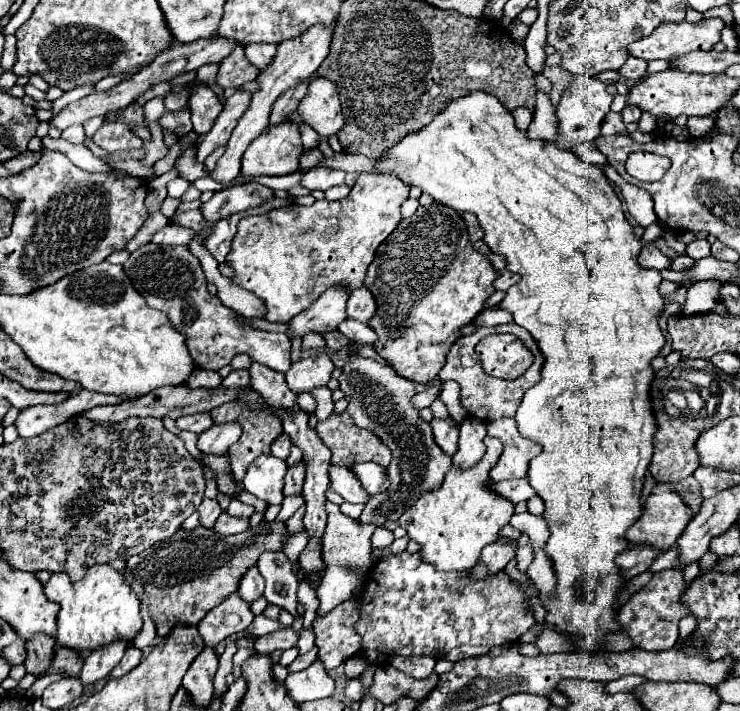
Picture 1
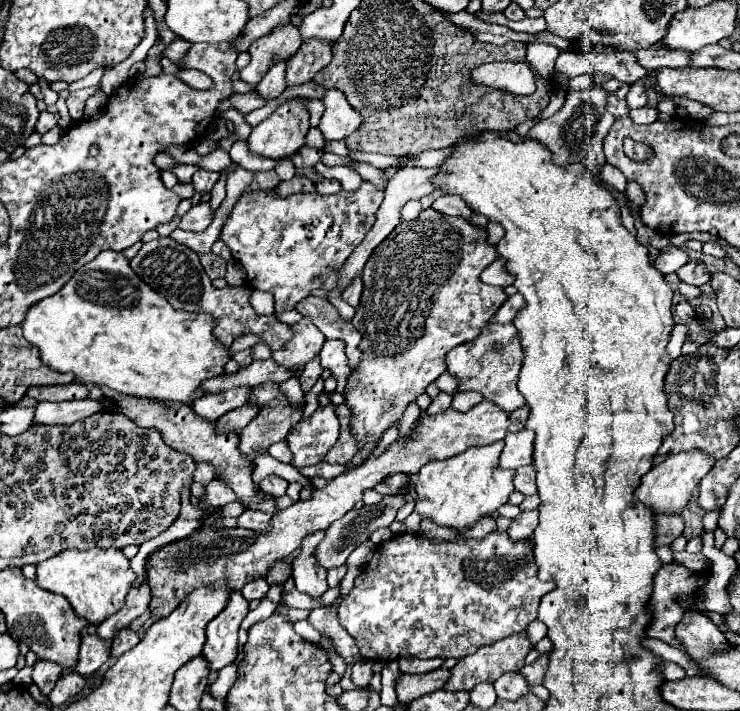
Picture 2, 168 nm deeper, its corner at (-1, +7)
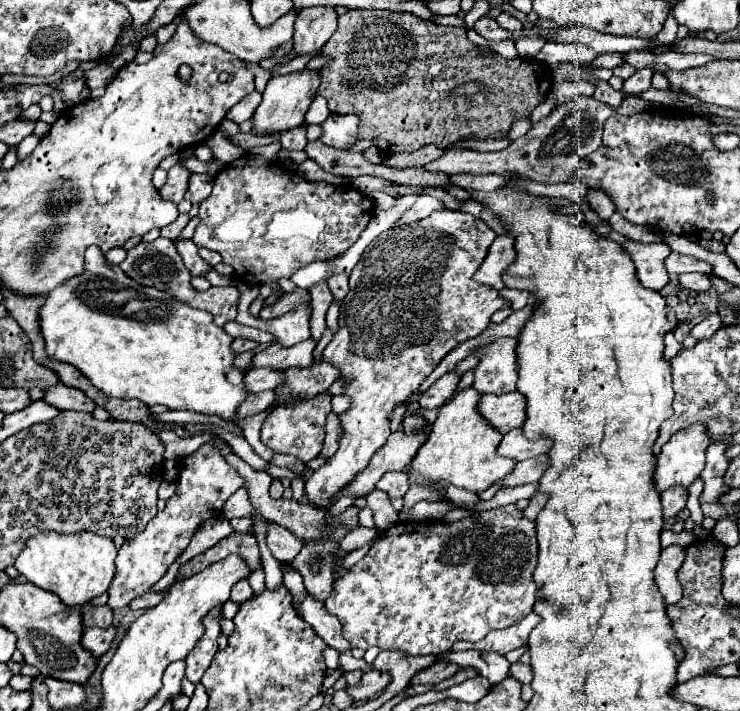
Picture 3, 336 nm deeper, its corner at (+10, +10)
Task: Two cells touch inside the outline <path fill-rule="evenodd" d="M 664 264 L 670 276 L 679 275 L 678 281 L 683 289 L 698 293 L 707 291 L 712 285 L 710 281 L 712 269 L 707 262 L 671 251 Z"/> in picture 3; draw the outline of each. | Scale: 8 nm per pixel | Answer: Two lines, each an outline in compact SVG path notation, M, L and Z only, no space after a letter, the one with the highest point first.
M671 251L671 254L664 260L665 269L670 276L677 276L683 273L697 272L711 275L711 265L707 262L696 260L693 256L679 254Z
M697 272L683 273L678 276L678 281L683 289L693 291L695 293L707 291L712 285L710 275L701 274Z

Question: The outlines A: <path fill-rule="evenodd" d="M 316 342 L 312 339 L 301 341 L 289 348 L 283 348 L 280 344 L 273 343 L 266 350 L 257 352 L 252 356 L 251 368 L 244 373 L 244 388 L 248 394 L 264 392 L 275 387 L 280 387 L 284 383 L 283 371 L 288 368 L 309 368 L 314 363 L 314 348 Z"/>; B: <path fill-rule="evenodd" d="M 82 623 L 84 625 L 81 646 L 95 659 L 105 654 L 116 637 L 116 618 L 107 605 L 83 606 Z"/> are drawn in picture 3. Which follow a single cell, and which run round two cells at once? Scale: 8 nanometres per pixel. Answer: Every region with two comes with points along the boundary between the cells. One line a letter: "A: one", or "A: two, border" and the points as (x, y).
A: two, border (250, 369), (252, 367), (272, 367), (282, 372)
B: two, border (115, 624), (106, 628), (96, 626), (84, 627)

